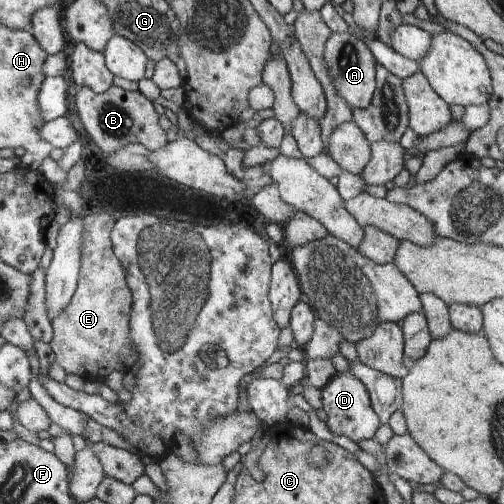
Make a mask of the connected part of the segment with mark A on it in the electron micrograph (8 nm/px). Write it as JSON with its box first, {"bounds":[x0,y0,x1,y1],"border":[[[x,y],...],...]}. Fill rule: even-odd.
{"bounds":[324,32,377,110],"border":[[[334,32],[326,41],[324,60],[326,66],[328,66],[328,74],[334,82],[334,88],[338,90],[340,98],[352,110],[354,108],[366,108],[370,104],[375,91],[375,68],[377,63],[366,43],[352,33]]]}

